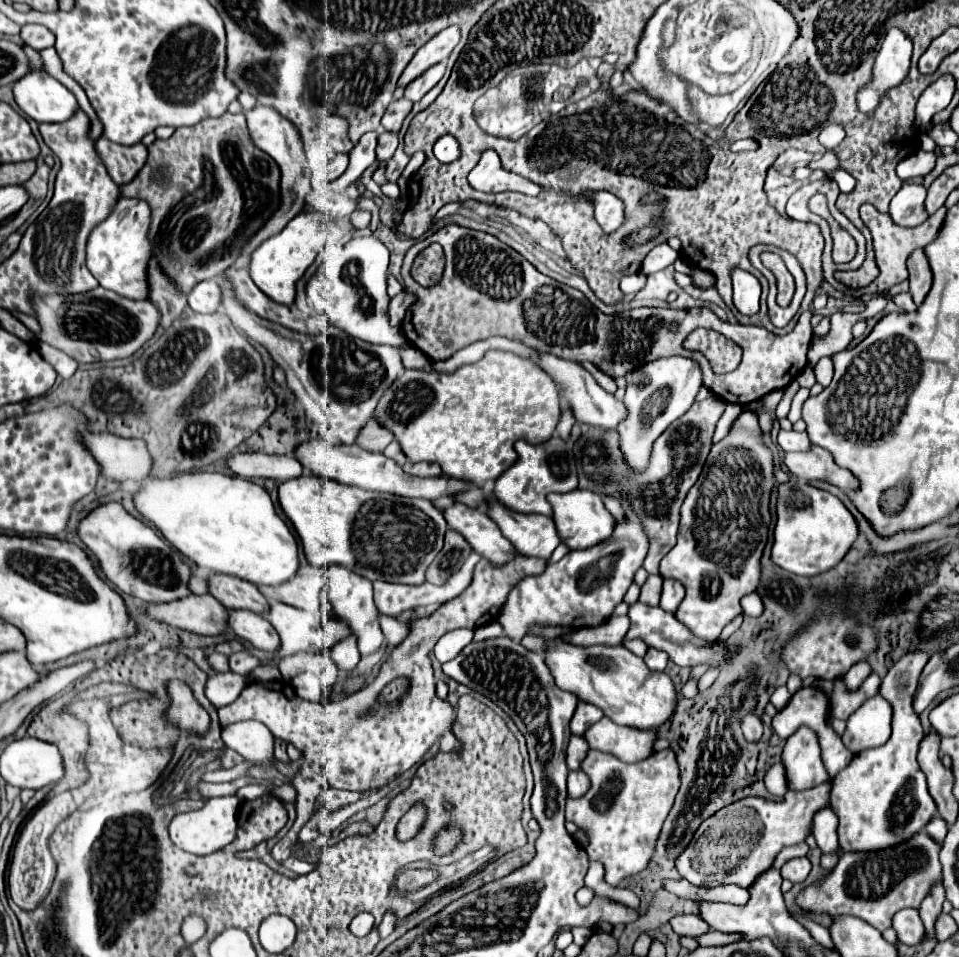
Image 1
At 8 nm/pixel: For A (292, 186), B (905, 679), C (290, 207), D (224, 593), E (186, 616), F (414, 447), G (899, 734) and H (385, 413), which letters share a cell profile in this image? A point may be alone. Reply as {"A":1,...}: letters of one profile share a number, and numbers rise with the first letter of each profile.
{"A":1,"B":2,"C":1,"D":3,"E":4,"F":5,"G":2,"H":5}

